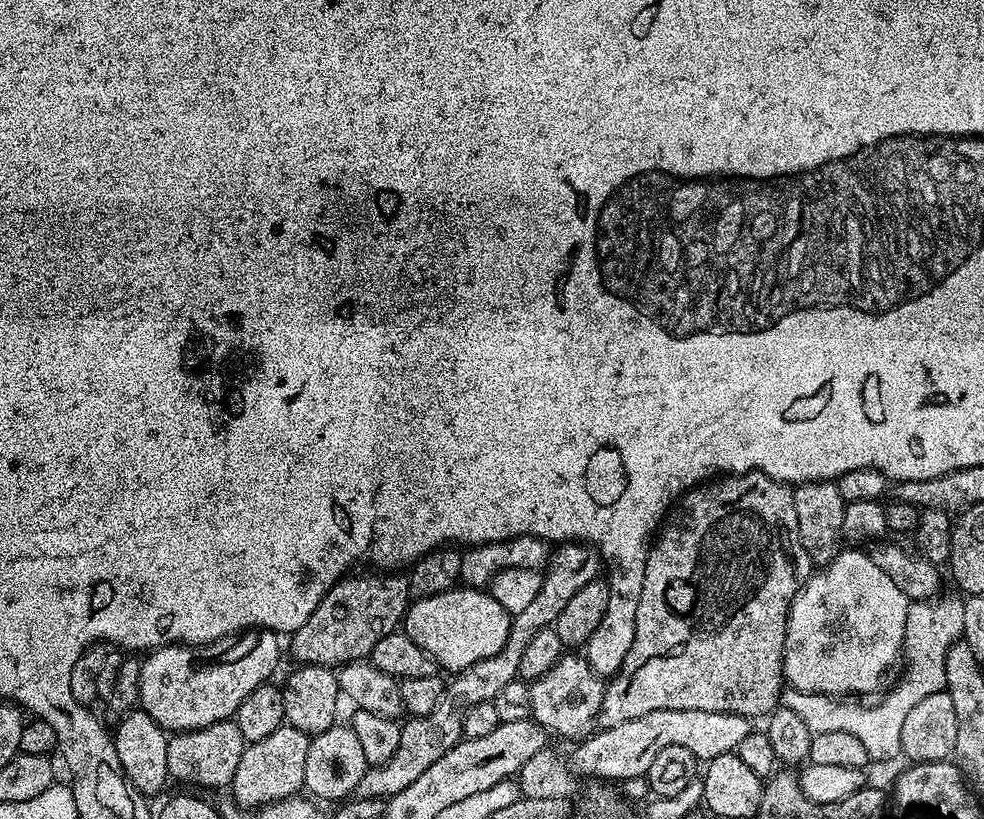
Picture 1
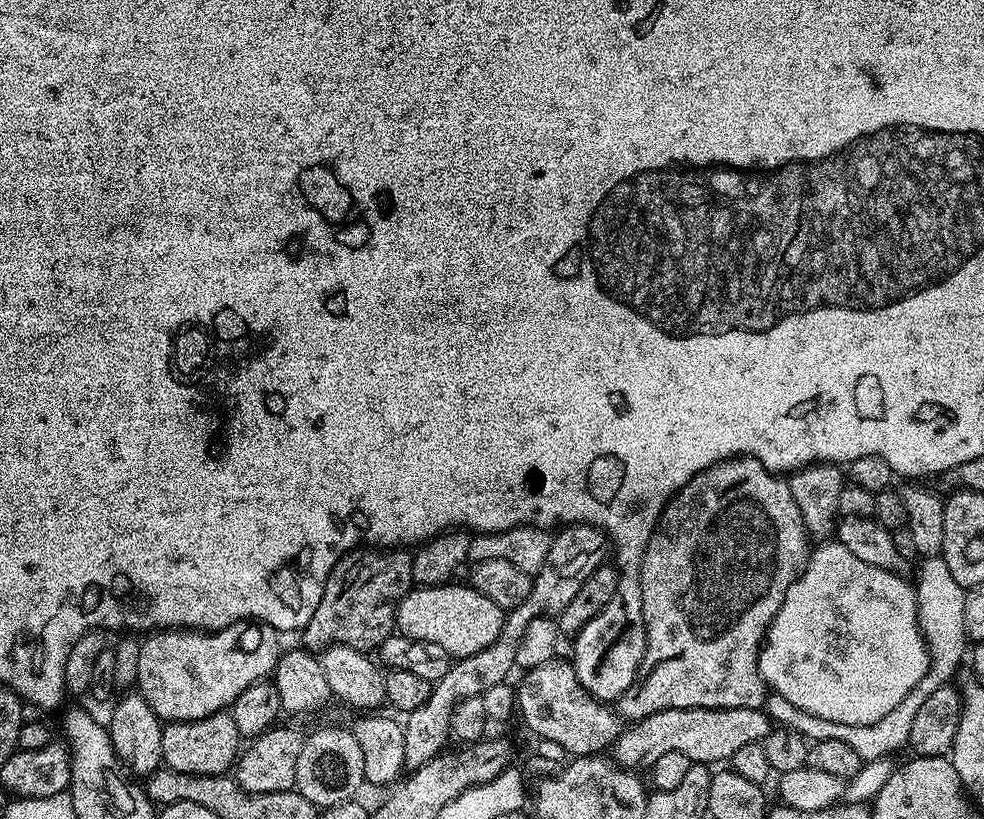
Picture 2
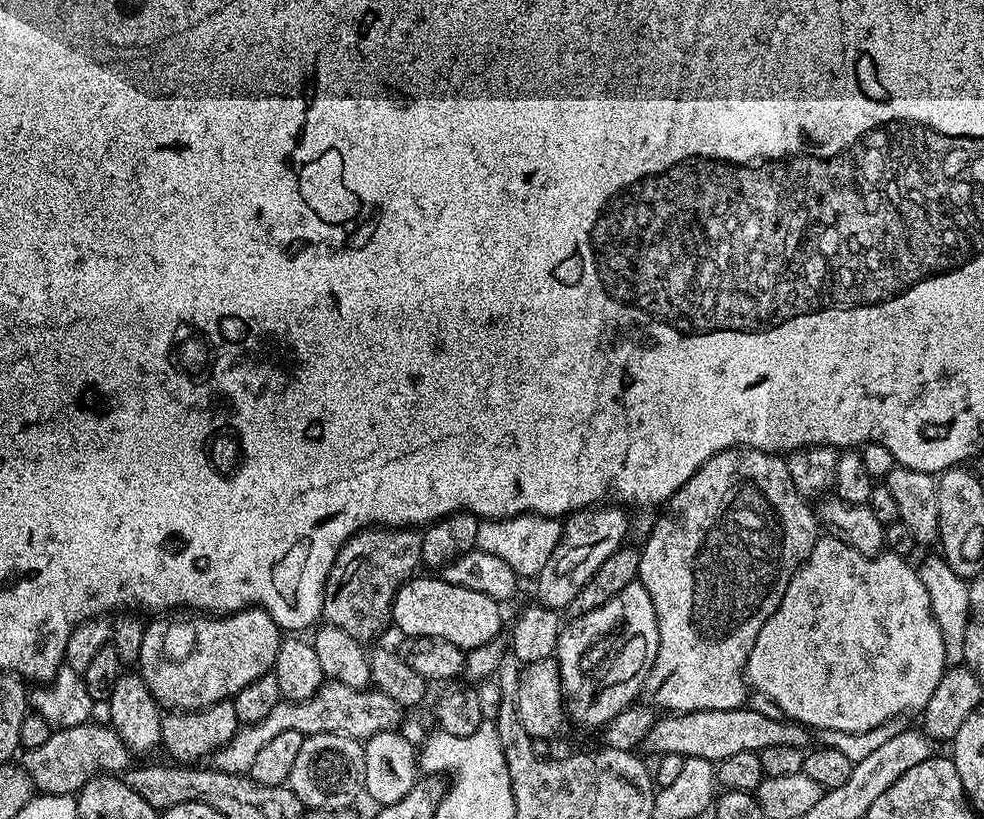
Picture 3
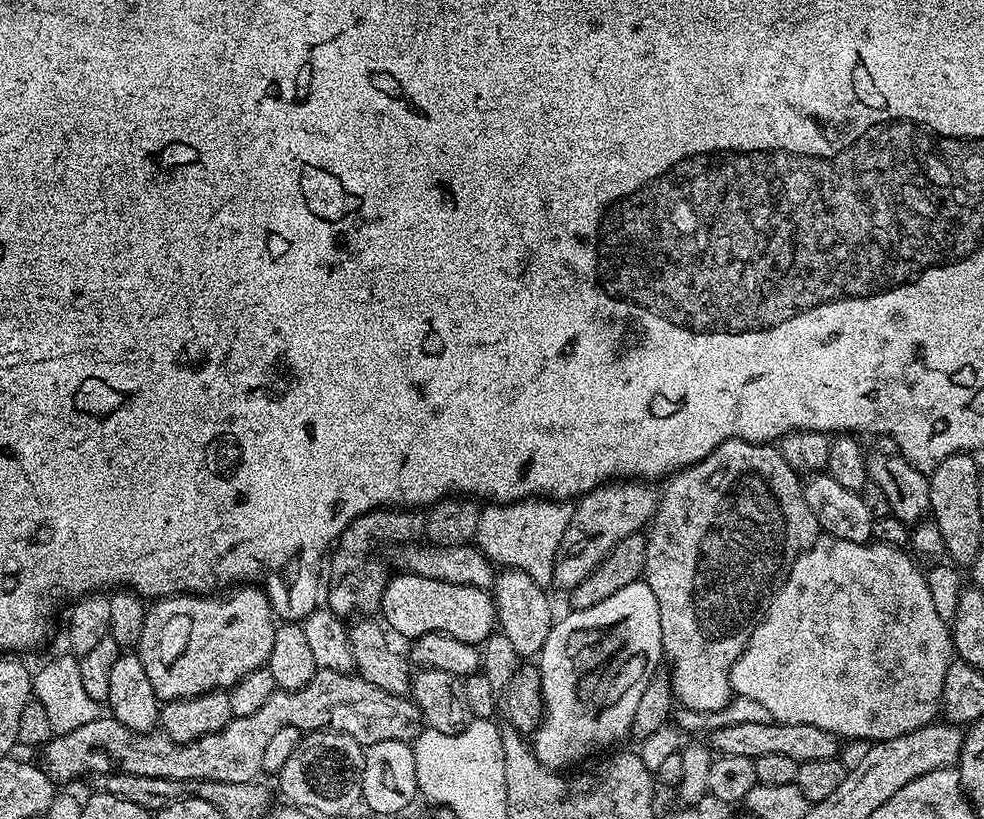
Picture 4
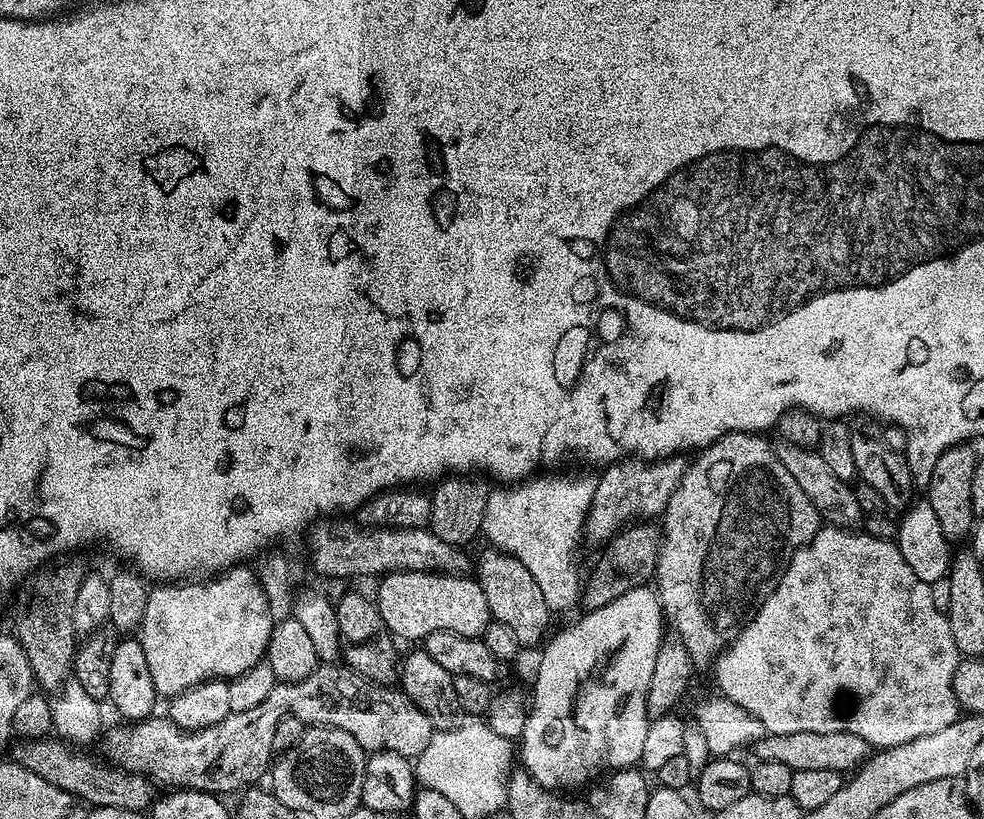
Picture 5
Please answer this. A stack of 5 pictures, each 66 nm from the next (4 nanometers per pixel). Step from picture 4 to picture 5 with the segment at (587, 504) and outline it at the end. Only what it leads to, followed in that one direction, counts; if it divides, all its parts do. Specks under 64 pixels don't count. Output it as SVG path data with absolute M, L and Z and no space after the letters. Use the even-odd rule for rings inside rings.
M679 455L661 457L654 461L646 461L642 458L625 458L612 465L607 465L601 471L603 472L602 476L596 480L594 498L591 499L591 506L585 520L585 535L589 535L598 544L604 544L611 540L621 528L635 520L652 518L648 516L663 513L669 502L670 494L677 488L678 482L684 476L685 467L685 459Z

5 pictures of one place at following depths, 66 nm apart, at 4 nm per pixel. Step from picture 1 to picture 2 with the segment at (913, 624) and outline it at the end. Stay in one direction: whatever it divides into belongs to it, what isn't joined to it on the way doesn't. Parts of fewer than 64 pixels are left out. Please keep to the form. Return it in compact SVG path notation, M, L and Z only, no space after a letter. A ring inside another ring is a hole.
M941 555L929 556L921 559L919 563L920 577L914 580L916 617L920 623L920 632L924 636L924 645L928 648L928 669L922 682L918 682L918 686L914 686L914 690L910 690L910 694L906 694L906 698L902 698L902 702L898 702L898 706L894 706L890 714L886 714L873 724L846 726L842 722L823 720L814 714L806 714L798 710L798 706L786 702L786 698L782 698L782 694L777 692L772 692L766 700L769 720L783 727L793 728L809 742L824 739L838 739L846 742L846 745L850 746L850 749L854 750L864 762L891 757L893 755L891 752L896 752L909 743L914 716L918 713L919 707L930 698L934 690L947 685L952 680L951 676L955 677L961 671L960 663L963 660L965 663L966 660L966 648L964 652L966 633L963 620L966 590L954 582L953 575L950 574L949 567L946 566Z

